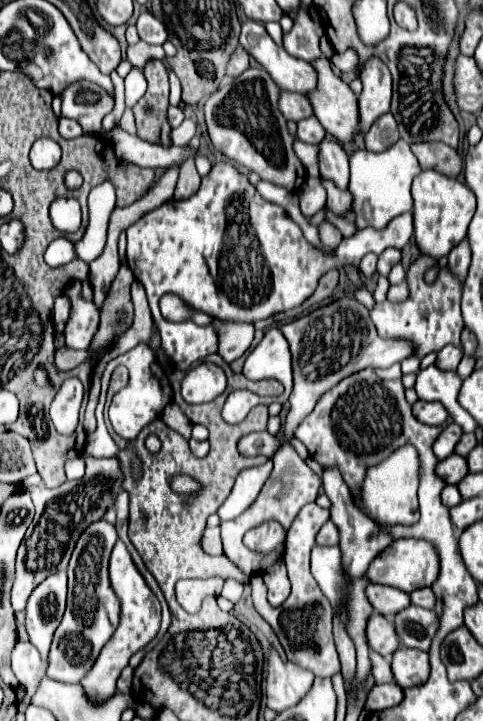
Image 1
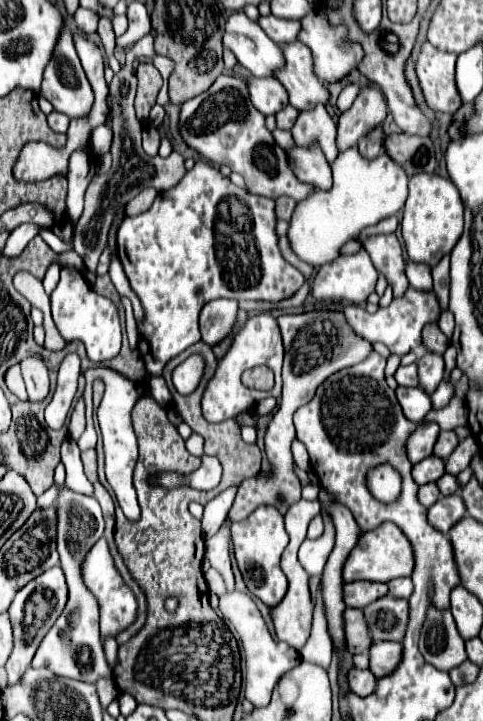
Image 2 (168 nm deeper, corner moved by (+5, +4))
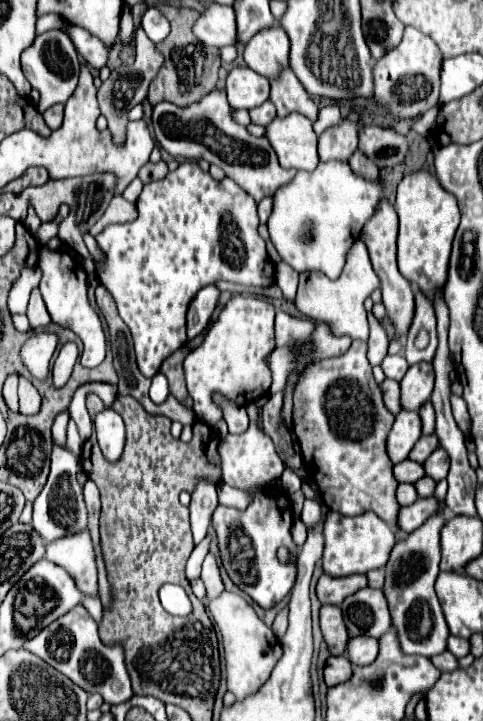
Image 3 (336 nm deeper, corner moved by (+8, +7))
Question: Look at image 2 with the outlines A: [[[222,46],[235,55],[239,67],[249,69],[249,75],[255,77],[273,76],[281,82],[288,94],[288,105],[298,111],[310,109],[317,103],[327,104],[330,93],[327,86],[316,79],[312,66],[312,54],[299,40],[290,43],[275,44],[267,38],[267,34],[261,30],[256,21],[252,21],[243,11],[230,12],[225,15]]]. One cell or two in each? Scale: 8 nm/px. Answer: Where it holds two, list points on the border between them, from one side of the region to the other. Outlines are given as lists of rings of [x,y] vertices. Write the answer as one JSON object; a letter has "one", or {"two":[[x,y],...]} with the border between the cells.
{"A":{"two":[[277,46],[280,48],[283,64],[272,72],[273,75]]}}

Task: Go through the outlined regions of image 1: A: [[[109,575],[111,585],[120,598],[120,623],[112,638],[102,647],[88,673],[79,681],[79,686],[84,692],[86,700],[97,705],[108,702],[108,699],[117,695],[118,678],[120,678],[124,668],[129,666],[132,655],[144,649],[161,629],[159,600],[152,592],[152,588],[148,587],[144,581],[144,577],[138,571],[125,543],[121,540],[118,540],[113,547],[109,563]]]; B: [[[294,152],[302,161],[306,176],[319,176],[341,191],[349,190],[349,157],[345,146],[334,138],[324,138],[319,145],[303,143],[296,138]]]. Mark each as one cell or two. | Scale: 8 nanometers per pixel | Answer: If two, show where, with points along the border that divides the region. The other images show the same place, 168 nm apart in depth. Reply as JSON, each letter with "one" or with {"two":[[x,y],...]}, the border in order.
{"A":"one","B":{"two":[[318,145],[318,172],[320,176]]}}

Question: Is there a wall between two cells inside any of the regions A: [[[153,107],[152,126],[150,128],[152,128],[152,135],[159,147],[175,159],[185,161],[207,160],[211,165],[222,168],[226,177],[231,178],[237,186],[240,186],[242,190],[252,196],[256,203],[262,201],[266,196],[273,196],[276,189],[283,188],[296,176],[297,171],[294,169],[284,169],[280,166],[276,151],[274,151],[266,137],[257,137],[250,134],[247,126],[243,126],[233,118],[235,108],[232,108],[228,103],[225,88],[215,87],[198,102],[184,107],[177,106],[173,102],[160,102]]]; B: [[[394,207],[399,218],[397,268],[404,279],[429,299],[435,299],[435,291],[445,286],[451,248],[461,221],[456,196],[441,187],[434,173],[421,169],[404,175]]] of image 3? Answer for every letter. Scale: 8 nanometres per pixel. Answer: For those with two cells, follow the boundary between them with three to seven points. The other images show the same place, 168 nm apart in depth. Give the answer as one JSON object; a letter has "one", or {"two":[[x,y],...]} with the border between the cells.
{"A":"one","B":"one"}

